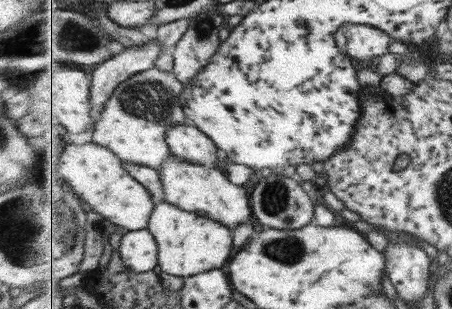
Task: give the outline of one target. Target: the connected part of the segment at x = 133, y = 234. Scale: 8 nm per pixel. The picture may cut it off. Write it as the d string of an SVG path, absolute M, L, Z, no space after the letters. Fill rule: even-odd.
M148 228L126 231L120 240L119 252L125 266L134 272L143 274L159 266L158 243Z

